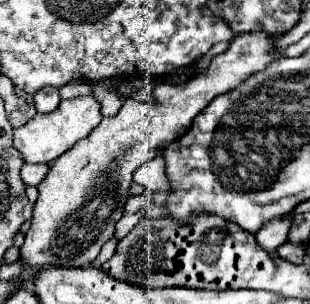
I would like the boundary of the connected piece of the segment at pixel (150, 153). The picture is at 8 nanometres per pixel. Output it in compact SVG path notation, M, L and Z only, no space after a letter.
M254 30L240 32L230 42L228 50L214 56L204 72L198 72L182 84L161 82L153 90L154 104L126 98L116 116L104 118L84 140L76 142L60 156L38 186L38 200L18 262L24 264L18 276L20 288L32 284L34 276L44 266L88 268L104 242L114 234L116 222L124 214L124 200L132 184L134 170L152 160L162 148L188 132L192 120L220 94L238 88L246 78L280 60L276 54L276 36Z

